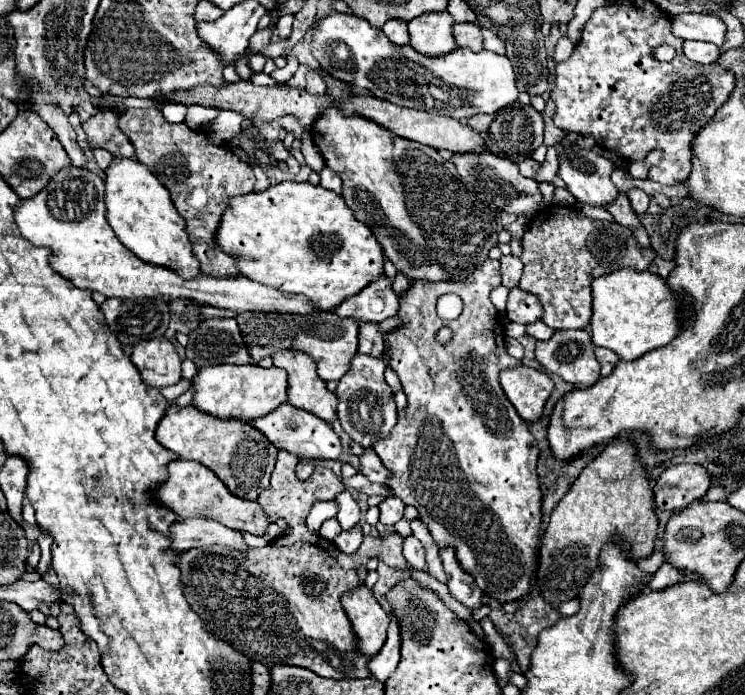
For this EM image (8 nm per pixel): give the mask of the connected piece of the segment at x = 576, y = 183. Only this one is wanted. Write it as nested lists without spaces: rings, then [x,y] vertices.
[[[573,146],[559,148],[559,176],[567,190],[585,204],[607,206],[617,198],[617,188],[611,182],[613,162],[593,150]]]

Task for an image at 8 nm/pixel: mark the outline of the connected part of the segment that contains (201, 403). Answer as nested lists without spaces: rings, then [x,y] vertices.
[[[207,366],[201,368],[193,378],[195,398],[193,406],[221,420],[255,420],[259,416],[267,416],[275,408],[287,402],[287,372],[281,368],[261,368],[261,366]]]

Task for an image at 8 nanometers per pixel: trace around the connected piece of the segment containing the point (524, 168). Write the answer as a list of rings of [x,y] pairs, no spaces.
[[[527,158],[527,160],[523,160],[523,162],[519,164],[519,172],[525,177],[534,178],[535,172],[539,170],[540,166],[541,163],[535,162],[533,158]]]

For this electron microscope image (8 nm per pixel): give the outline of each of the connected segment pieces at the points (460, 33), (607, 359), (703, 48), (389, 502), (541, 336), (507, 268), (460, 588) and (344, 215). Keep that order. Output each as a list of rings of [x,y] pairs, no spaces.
[[[459,22],[453,26],[453,36],[457,40],[457,46],[467,46],[473,52],[483,50],[483,34],[481,28],[475,22]]]
[[[595,348],[595,354],[597,354],[597,360],[601,362],[601,376],[609,376],[611,370],[617,366],[619,358],[615,358],[615,352],[607,348]]]
[[[685,42],[683,54],[697,64],[713,64],[719,60],[719,52],[715,46],[707,42]]]
[[[387,496],[387,500],[381,502],[379,510],[381,510],[381,524],[393,526],[393,524],[397,524],[397,522],[403,518],[403,514],[405,514],[405,504],[403,504],[399,498]]]
[[[539,320],[539,322],[535,322],[535,324],[533,324],[533,322],[531,322],[531,324],[527,324],[527,326],[525,326],[525,330],[527,330],[527,334],[529,334],[529,336],[533,336],[535,340],[547,340],[547,338],[551,338],[551,336],[553,336],[553,332],[555,332],[555,330],[553,330],[553,328],[549,328],[547,324],[543,324],[541,320]]]
[[[501,256],[501,278],[503,278],[503,286],[505,288],[517,288],[521,272],[523,272],[523,262],[521,258],[515,256]]]
[[[445,548],[441,554],[441,562],[443,562],[443,570],[447,574],[447,586],[449,586],[449,594],[461,602],[463,606],[477,610],[483,606],[483,592],[475,586],[471,574],[463,572],[455,552],[451,548]]]
[[[281,182],[263,192],[233,198],[231,208],[223,214],[217,244],[237,260],[237,268],[243,276],[289,294],[305,294],[321,310],[337,308],[343,300],[359,294],[365,286],[385,274],[383,246],[373,232],[353,216],[343,196],[309,182]]]

